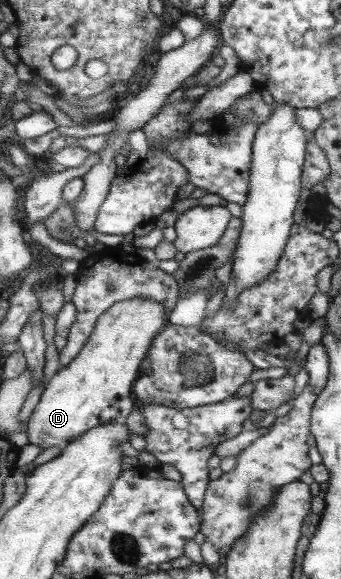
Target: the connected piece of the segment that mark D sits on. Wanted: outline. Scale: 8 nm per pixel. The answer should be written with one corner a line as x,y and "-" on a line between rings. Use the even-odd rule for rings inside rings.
133,299
114,304
101,316
95,333
69,366
60,370
48,382
39,403
26,424
28,442
42,450
63,447
69,438
111,420
124,421
135,407
131,386
137,370
155,337
168,322
165,307
149,299

